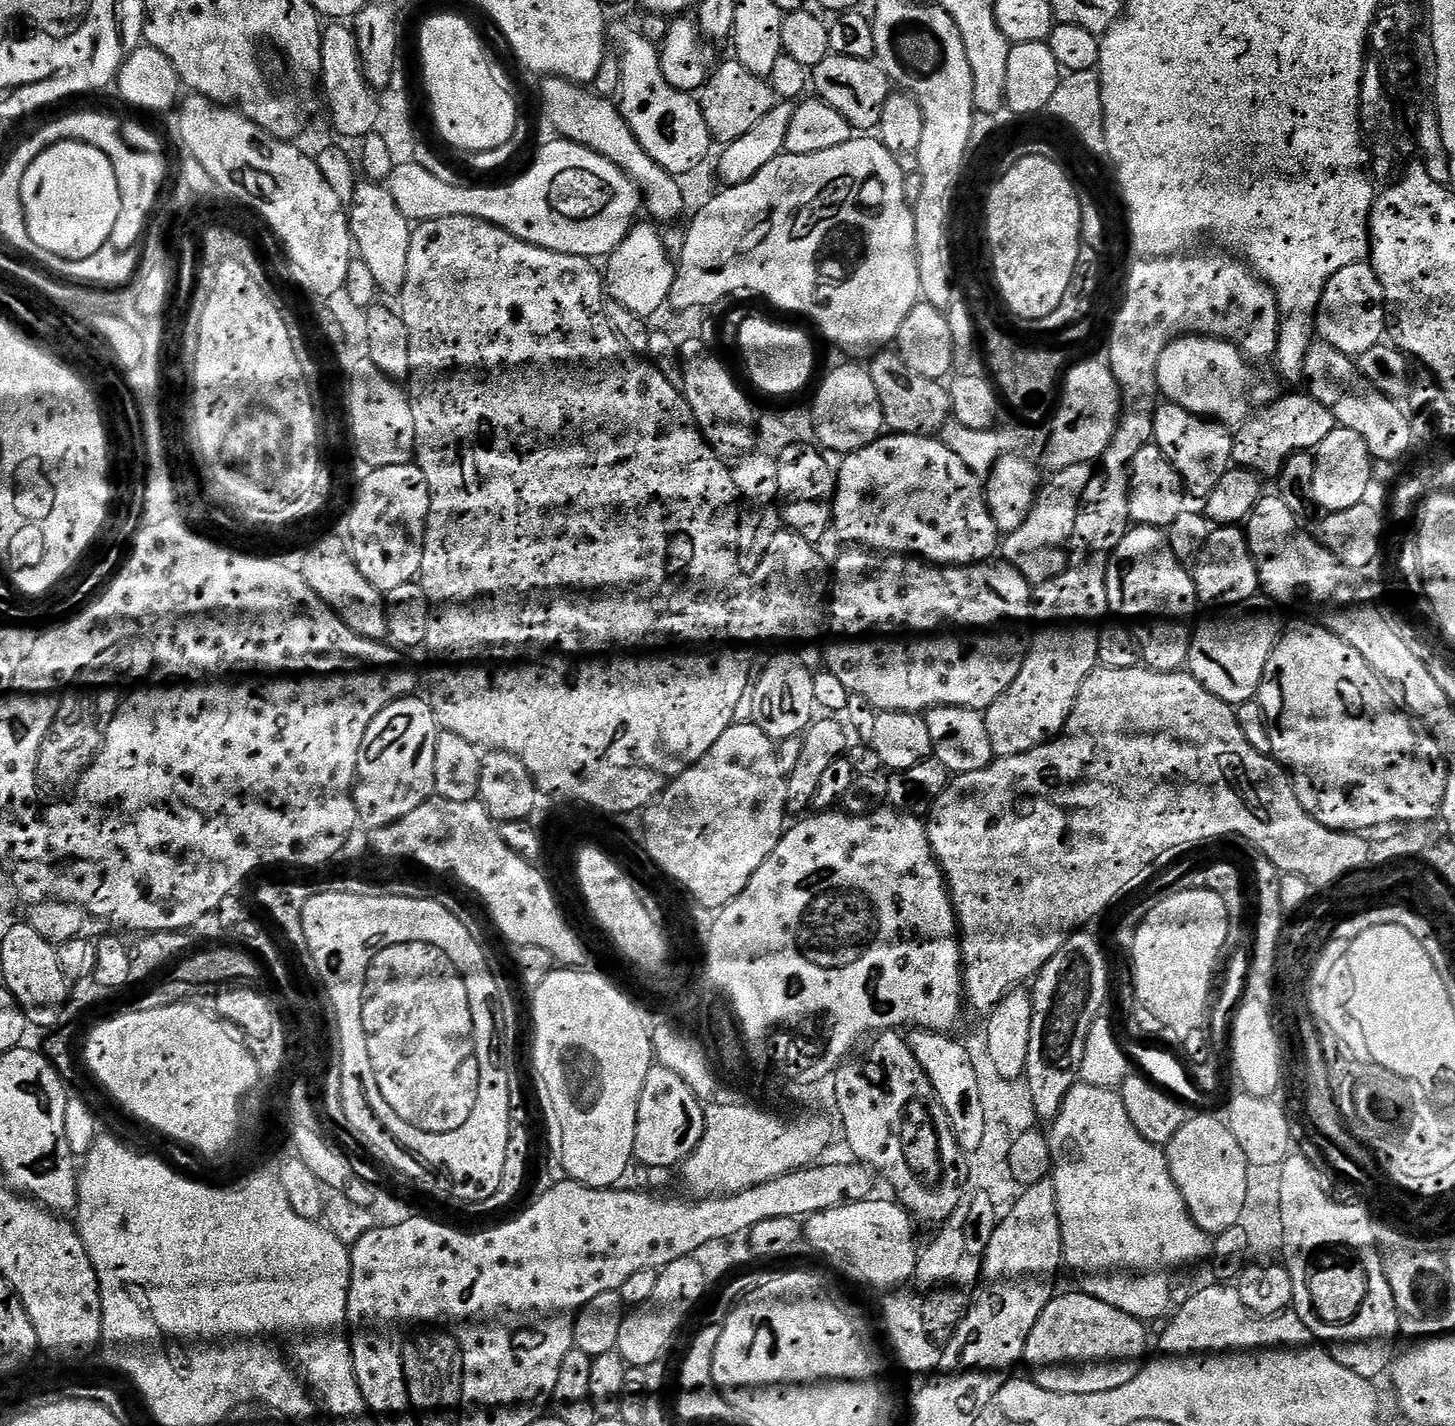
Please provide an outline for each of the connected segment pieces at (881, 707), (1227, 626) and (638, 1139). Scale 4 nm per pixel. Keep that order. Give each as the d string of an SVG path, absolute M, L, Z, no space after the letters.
M859 546L849 547L834 562L834 575L830 580L830 624L832 620L832 641L828 644L827 671L832 672L853 697L873 704L873 709L881 712L927 713L929 708L970 708L983 710L989 708L1004 691L1018 678L1026 651L1024 623L1034 612L1034 588L1026 577L1007 562L985 562L967 566L933 566L907 554L881 554L865 550Z
M1252 606L1241 607L1231 614L1216 615L1220 616L1195 625L1188 651L1187 671L1222 702L1239 706L1247 700L1256 700L1266 662L1282 631L1281 625L1276 625L1266 613L1255 612Z
M654 1066L646 1078L646 1086L642 1086L642 1098L638 1102L638 1122L634 1130L634 1150L632 1151L635 1163L645 1164L648 1168L672 1168L683 1165L684 1160L702 1142L704 1133L705 1105L699 1096L690 1090L690 1086L674 1070L663 1066Z

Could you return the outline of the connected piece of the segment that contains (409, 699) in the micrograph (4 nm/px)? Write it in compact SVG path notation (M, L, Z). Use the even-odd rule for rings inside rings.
M419 695L403 696L394 701L386 710L370 722L364 739L364 749L360 752L360 761L356 767L358 783L354 789L356 798L356 815L359 823L368 830L385 828L406 818L412 810L418 810L422 802L431 800L436 787L434 786L434 750L438 746L438 738L442 731L436 722L436 715L427 699L419 700Z

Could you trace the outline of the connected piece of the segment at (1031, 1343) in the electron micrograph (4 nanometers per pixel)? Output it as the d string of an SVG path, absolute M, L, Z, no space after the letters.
M1083 1290L1057 1294L1042 1310L1038 1322L1034 1322L1034 1330L1030 1330L1023 1363L1028 1364L1031 1379L1046 1390L1054 1390L1058 1394L1098 1394L1102 1390L1118 1390L1118 1386L1126 1386L1136 1377L1137 1365L1124 1364L1127 1360L1145 1359L1144 1351L1148 1348L1148 1336L1144 1333L1145 1325L1130 1314L1110 1306L1093 1296L1087 1296Z

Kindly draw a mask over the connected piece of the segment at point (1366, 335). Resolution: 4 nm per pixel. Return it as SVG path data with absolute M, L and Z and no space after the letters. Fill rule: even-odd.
M1371 263L1342 266L1342 270L1338 270L1338 274L1334 274L1334 278L1326 282L1326 290L1320 299L1320 309L1316 311L1315 335L1323 343L1334 346L1334 350L1353 358L1366 354L1366 350L1371 350L1385 339L1384 291L1376 281Z

